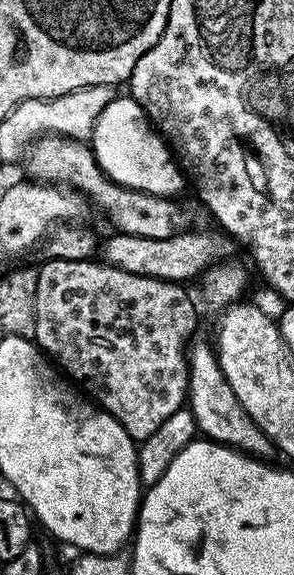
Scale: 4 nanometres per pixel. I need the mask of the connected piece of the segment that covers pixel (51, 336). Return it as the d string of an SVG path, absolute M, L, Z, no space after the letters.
M50 258L45 262L47 263L46 265L41 265L38 268L38 281L36 282L36 330L34 331L33 339L38 347L46 353L47 357L93 403L97 404L101 411L108 413L112 418L116 418L116 422L120 422L120 426L124 426L124 430L128 430L130 437L136 442L148 438L148 434L152 434L152 430L157 430L167 418L172 418L172 414L176 414L176 410L183 407L188 400L186 395L186 386L190 377L188 345L192 340L190 335L193 334L194 327L198 324L198 312L194 309L194 304L190 301L189 294L182 289L185 287L181 283L172 280L157 280L156 278L148 278L140 274L128 274L128 270L120 270L116 266L103 264L94 258L89 260L55 260Z

